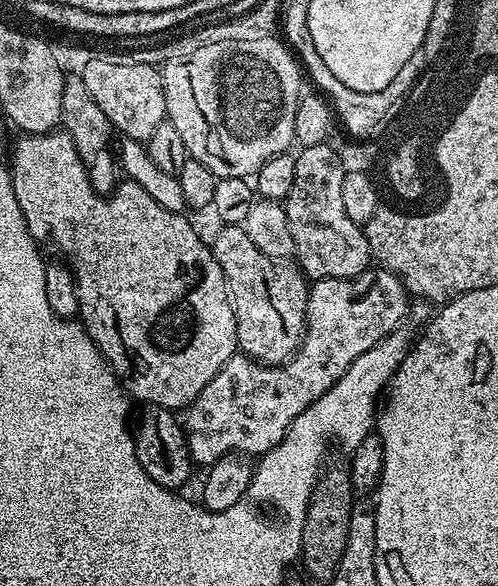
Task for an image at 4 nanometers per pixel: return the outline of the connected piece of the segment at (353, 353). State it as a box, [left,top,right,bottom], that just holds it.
[186,269,410,469]

